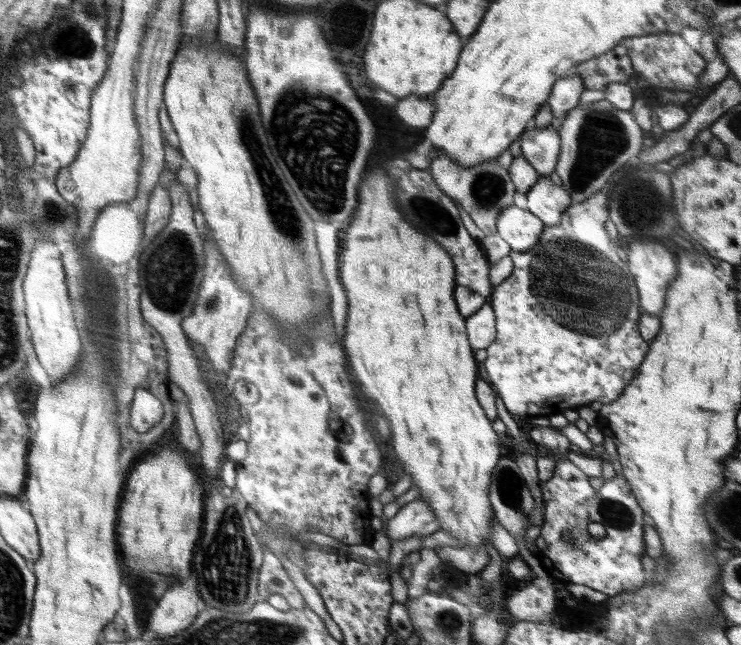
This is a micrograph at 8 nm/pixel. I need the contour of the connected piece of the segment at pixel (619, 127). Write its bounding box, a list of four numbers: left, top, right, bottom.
[555,99,646,203]

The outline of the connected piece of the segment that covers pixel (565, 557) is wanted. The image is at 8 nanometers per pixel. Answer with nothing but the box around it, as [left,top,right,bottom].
[538,458,647,596]

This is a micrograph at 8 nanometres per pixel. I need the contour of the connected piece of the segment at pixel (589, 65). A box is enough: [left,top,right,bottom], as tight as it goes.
[574,43,634,91]

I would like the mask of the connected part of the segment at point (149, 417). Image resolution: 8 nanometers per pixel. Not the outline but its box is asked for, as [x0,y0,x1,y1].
[132,389,163,433]

